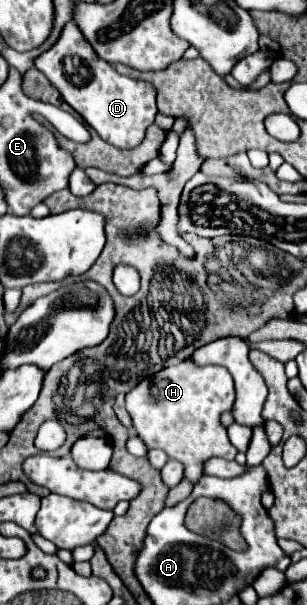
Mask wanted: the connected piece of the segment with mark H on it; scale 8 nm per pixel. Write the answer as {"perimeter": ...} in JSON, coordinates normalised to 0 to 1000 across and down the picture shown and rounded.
{"perimeter":[[[619,593],[456,630],[410,653],[410,676],[436,696],[443,716],[469,726],[482,742],[534,742],[554,759],[586,759],[606,775],[599,785],[625,798],[658,788],[651,769],[664,769],[678,755],[769,755],[775,745],[717,702],[717,686],[756,676],[756,669],[762,633],[743,610],[704,603],[645,607],[625,603]]]}

